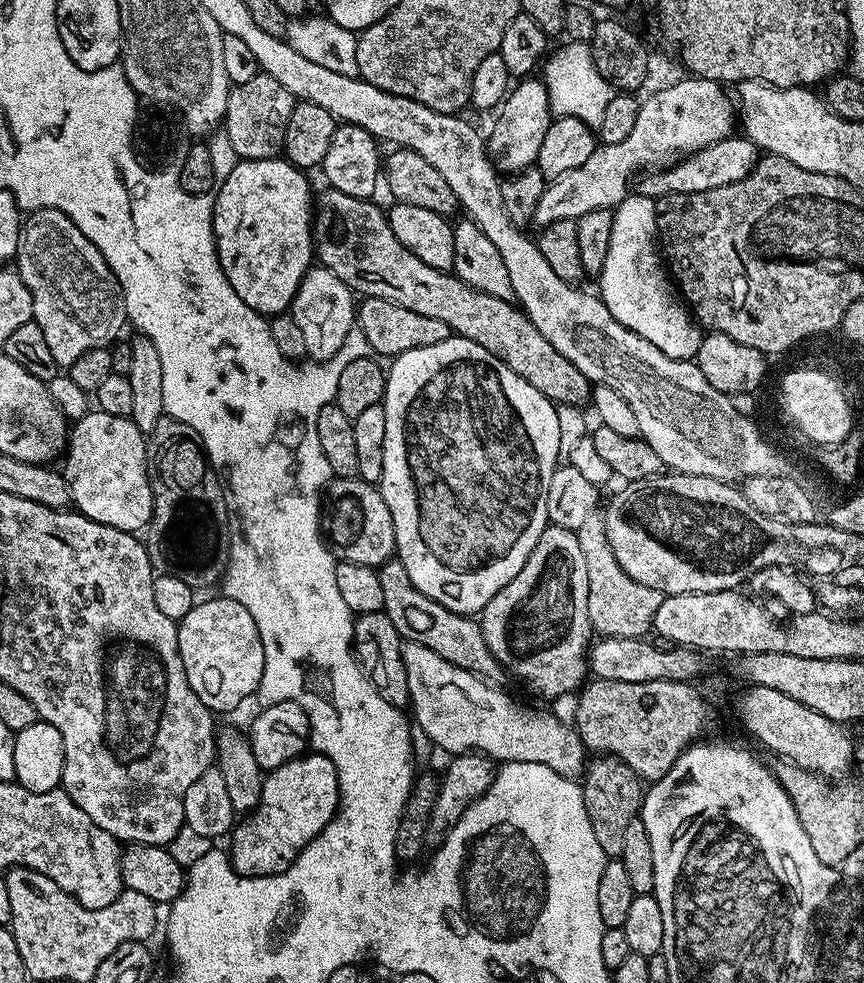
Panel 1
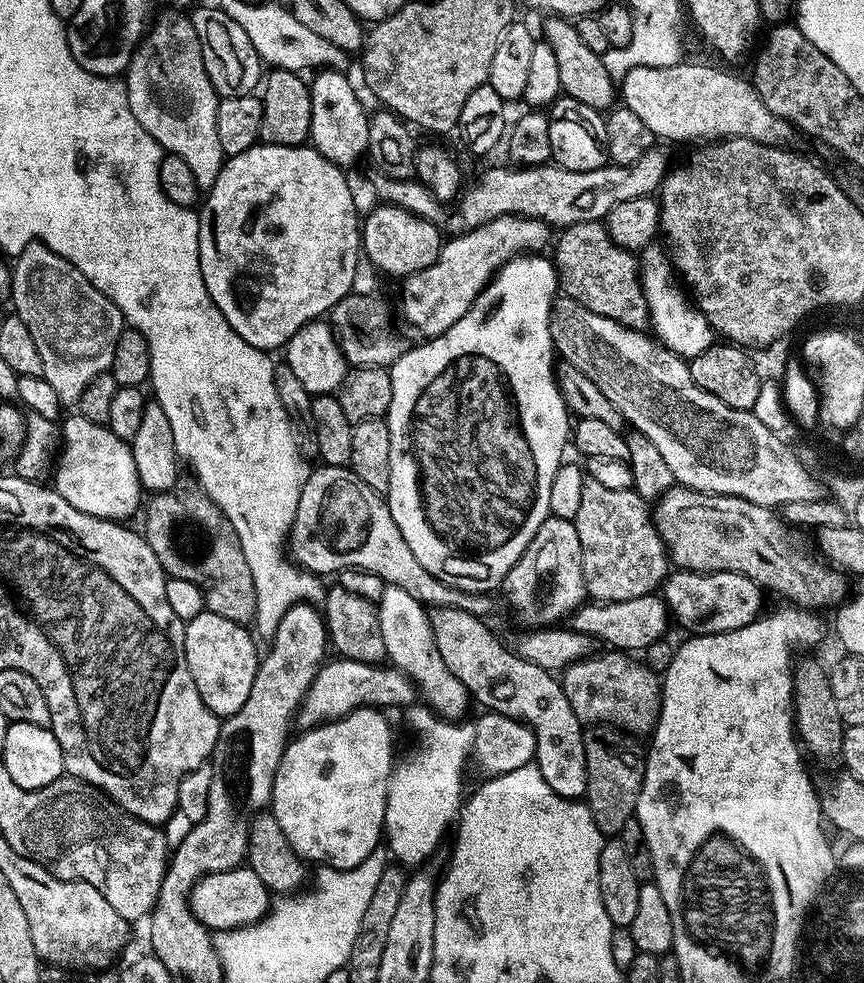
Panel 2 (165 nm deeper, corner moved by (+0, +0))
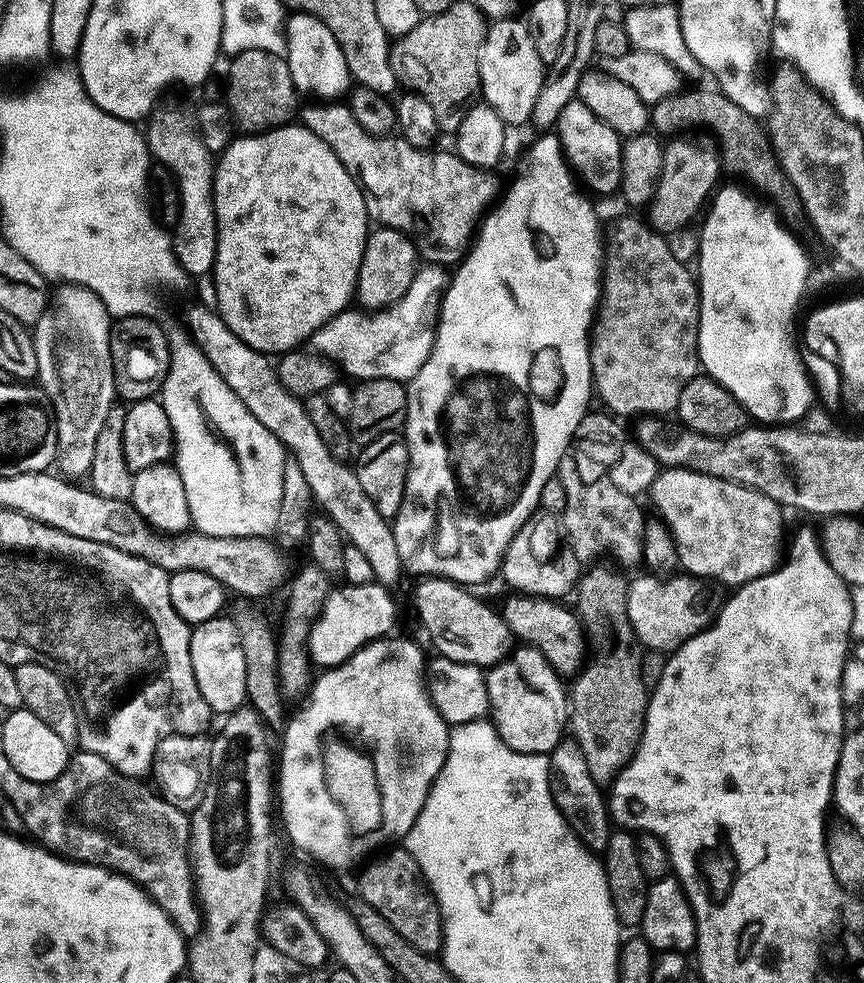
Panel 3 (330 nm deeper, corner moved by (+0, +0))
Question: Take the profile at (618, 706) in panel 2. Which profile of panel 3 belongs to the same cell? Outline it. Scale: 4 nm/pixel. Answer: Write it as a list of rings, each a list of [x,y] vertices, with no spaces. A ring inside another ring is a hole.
[[[518,594],[510,599],[505,608],[502,608],[504,621],[508,623],[513,637],[520,636],[525,645],[537,648],[550,662],[552,669],[561,678],[572,678],[583,669],[586,663],[584,644],[586,648],[586,633],[577,618],[577,615],[564,609],[563,603],[552,598],[537,598],[527,594]]]

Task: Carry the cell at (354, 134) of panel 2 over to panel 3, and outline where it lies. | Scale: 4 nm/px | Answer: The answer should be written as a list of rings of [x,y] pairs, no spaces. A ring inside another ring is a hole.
[[[292,12],[287,17],[286,35],[288,37],[286,59],[290,78],[297,93],[304,95],[305,92],[308,96],[314,96],[310,98],[320,102],[339,101],[349,91],[353,79],[348,73],[342,46],[338,46],[338,38],[334,38],[334,34],[326,30],[322,21],[305,12]]]

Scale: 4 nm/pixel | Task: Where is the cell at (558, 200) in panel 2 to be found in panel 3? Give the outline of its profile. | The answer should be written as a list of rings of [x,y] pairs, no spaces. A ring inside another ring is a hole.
[[[347,103],[311,104],[304,112],[302,123],[318,134],[330,150],[334,150],[338,162],[342,162],[342,166],[346,166],[348,173],[356,179],[364,191],[369,221],[397,228],[412,237],[419,255],[427,263],[459,265],[468,254],[470,241],[482,217],[497,199],[496,180],[492,174],[468,164],[452,150],[423,150],[392,134],[370,134],[358,126],[358,118],[354,118]]]

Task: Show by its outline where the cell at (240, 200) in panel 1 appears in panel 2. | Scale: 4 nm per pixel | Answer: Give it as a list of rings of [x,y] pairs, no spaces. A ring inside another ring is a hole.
[[[257,142],[252,148],[227,157],[214,182],[212,188],[207,189],[204,212],[200,216],[200,265],[202,266],[202,278],[206,282],[206,290],[222,310],[226,322],[230,322],[232,329],[250,346],[261,348],[263,352],[271,353],[272,348],[283,349],[302,326],[306,326],[312,320],[319,320],[325,314],[330,313],[340,299],[353,291],[352,283],[356,280],[356,267],[362,264],[362,220],[356,217],[356,200],[352,197],[352,188],[348,185],[345,173],[336,164],[331,164],[322,154],[318,154],[311,146],[278,146],[277,144],[265,144]]]

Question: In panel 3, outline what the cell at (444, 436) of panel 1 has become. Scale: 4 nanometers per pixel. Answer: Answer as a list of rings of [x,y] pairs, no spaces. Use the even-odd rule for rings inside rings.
[[[540,134],[536,141],[532,144],[532,149],[528,152],[528,165],[524,168],[524,173],[517,178],[516,182],[509,188],[508,194],[499,201],[496,207],[491,209],[491,212],[483,219],[479,225],[478,231],[475,233],[474,239],[471,241],[467,256],[460,261],[458,267],[451,273],[448,286],[444,289],[444,299],[440,301],[440,314],[436,321],[436,341],[432,344],[430,354],[426,358],[426,362],[422,362],[422,370],[418,370],[418,374],[414,374],[414,378],[407,381],[406,387],[408,390],[408,409],[406,410],[406,418],[404,419],[404,427],[402,435],[404,441],[408,443],[408,473],[406,474],[406,486],[404,487],[404,497],[402,504],[396,515],[396,519],[391,521],[392,533],[394,534],[394,542],[398,546],[398,558],[401,565],[405,569],[408,568],[412,572],[417,572],[417,577],[420,578],[439,578],[441,580],[455,580],[461,586],[473,586],[472,584],[480,584],[483,580],[488,580],[492,575],[501,571],[504,563],[504,552],[510,546],[510,542],[518,534],[518,530],[527,520],[533,519],[534,513],[541,507],[540,495],[543,487],[546,486],[548,479],[557,475],[560,459],[563,456],[569,455],[570,449],[574,444],[574,437],[578,430],[578,422],[582,422],[582,418],[588,415],[590,405],[588,403],[594,400],[594,385],[592,383],[592,363],[590,362],[590,327],[594,318],[596,305],[599,303],[600,294],[599,286],[602,282],[602,224],[596,221],[596,216],[588,203],[580,200],[580,196],[574,188],[573,173],[570,171],[569,165],[564,159],[564,151],[560,148],[560,138],[555,134]]]

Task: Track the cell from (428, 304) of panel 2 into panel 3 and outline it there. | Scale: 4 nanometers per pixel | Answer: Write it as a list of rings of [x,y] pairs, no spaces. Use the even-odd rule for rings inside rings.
[[[425,263],[417,267],[416,277],[410,282],[410,290],[406,290],[406,294],[402,294],[398,302],[376,311],[345,310],[340,312],[312,335],[311,347],[317,353],[334,361],[341,369],[344,367],[353,376],[353,381],[377,380],[378,378],[410,381],[414,378],[414,374],[418,374],[418,370],[422,370],[422,362],[426,362],[432,344],[436,341],[436,321],[440,314],[440,301],[444,299],[444,289],[447,288],[449,279],[449,273],[441,265]]]

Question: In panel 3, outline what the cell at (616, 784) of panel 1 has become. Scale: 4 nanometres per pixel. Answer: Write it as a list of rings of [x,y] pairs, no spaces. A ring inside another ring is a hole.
[[[600,566],[589,567],[581,575],[578,591],[575,593],[577,606],[584,608],[584,613],[580,612],[578,619],[591,647],[592,644],[596,647],[596,653],[593,656],[591,653],[582,671],[570,684],[570,736],[581,747],[591,778],[599,786],[606,786],[615,781],[621,770],[636,757],[636,752],[640,749],[650,690],[642,682],[642,645],[632,632],[632,623],[628,621],[629,581],[623,580],[616,572],[607,572],[604,568],[596,567]]]

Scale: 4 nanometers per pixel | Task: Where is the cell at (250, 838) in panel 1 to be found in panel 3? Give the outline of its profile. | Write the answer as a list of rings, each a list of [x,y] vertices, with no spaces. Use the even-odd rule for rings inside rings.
[[[379,638],[366,643],[343,664],[321,671],[321,676],[317,680],[315,677],[311,681],[306,693],[308,701],[293,716],[291,713],[290,719],[283,729],[283,731],[285,730],[284,745],[278,748],[278,816],[279,819],[280,816],[284,819],[284,826],[288,830],[289,838],[306,855],[313,856],[318,863],[325,864],[328,868],[352,868],[356,863],[359,865],[369,854],[383,849],[389,842],[396,842],[407,836],[426,802],[432,783],[439,780],[442,766],[448,762],[450,726],[441,718],[438,710],[427,696],[422,681],[426,656],[420,653],[419,646],[412,640],[390,639]]]

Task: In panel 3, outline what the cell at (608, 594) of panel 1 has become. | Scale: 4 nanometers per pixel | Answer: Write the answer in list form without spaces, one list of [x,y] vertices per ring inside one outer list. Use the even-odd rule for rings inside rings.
[[[569,454],[560,459],[560,466],[558,469],[558,477],[565,487],[566,492],[566,506],[562,513],[562,523],[564,531],[568,534],[568,541],[574,550],[574,554],[580,559],[581,565],[588,566],[596,560],[599,556],[613,556],[620,564],[636,564],[641,563],[643,557],[643,544],[646,520],[640,513],[640,508],[633,497],[622,494],[622,490],[618,490],[618,486],[608,483],[607,479],[600,478],[600,480],[592,480],[587,484],[586,481],[580,477],[580,468],[576,465],[577,457]]]

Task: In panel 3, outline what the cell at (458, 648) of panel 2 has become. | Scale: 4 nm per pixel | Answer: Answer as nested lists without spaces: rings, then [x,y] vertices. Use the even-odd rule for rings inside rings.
[[[565,738],[551,753],[550,758],[554,769],[550,782],[552,796],[559,812],[589,849],[602,852],[612,833],[612,820],[605,795],[601,794],[601,787],[591,778],[581,747],[576,740]]]

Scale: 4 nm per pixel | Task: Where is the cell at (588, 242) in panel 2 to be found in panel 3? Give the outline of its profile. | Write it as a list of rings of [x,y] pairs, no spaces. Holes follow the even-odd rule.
[[[620,216],[612,225],[607,225],[606,235],[602,240],[602,283],[599,286],[600,300],[594,311],[594,319],[590,327],[590,362],[592,363],[592,383],[595,395],[601,400],[603,407],[617,417],[656,416],[657,414],[675,413],[679,406],[679,396],[683,387],[701,371],[700,354],[697,352],[698,330],[700,329],[700,289],[697,277],[676,257],[676,252],[667,244],[661,233],[653,230],[643,219],[636,216]]]

